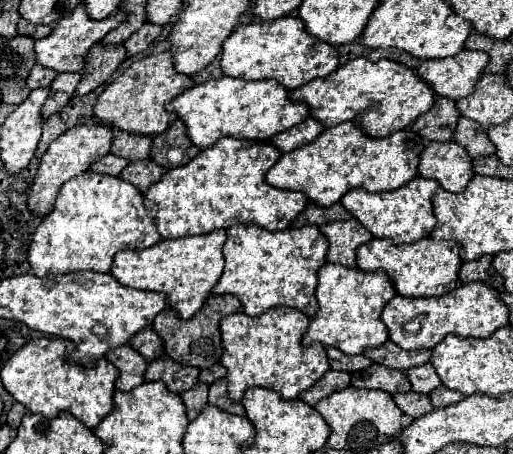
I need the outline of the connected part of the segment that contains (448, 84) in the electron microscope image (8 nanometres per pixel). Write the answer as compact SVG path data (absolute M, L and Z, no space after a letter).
M463 50L457 56L443 60L425 60L417 74L433 86L439 96L465 98L473 94L475 84L489 64L489 54L483 50Z

